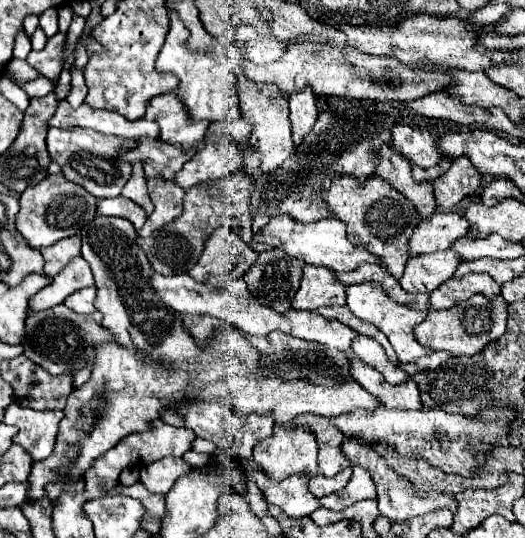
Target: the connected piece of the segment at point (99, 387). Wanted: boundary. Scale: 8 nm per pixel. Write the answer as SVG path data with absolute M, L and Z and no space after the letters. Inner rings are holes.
M96 215L94 223L82 231L82 257L88 261L96 279L94 307L102 313L102 327L112 335L112 341L104 341L94 347L96 355L92 377L70 393L52 455L34 463L28 477L32 501L44 495L44 485L58 479L58 473L54 471L56 467L66 465L70 469L70 479L80 479L94 459L112 449L120 439L148 429L148 421L158 419L160 411L166 409L170 401L212 401L232 397L240 415L274 413L276 423L288 423L306 413L338 417L356 409L372 413L380 407L380 399L376 399L364 387L358 387L352 377L346 377L340 385L326 387L304 379L282 381L280 377L260 375L260 353L248 341L242 347L236 345L236 339L240 337L234 325L218 327L206 349L198 347L196 339L186 331L182 317L176 315L172 307L166 307L158 295L154 295L154 291L150 291L148 279L152 275L152 267L136 239L138 233L134 225L122 217ZM94 395L104 395L108 403L100 407L100 419L94 431L84 435L74 427L74 423L80 415L82 403L90 401ZM76 443L80 443L80 457L70 461L66 457L66 445Z

